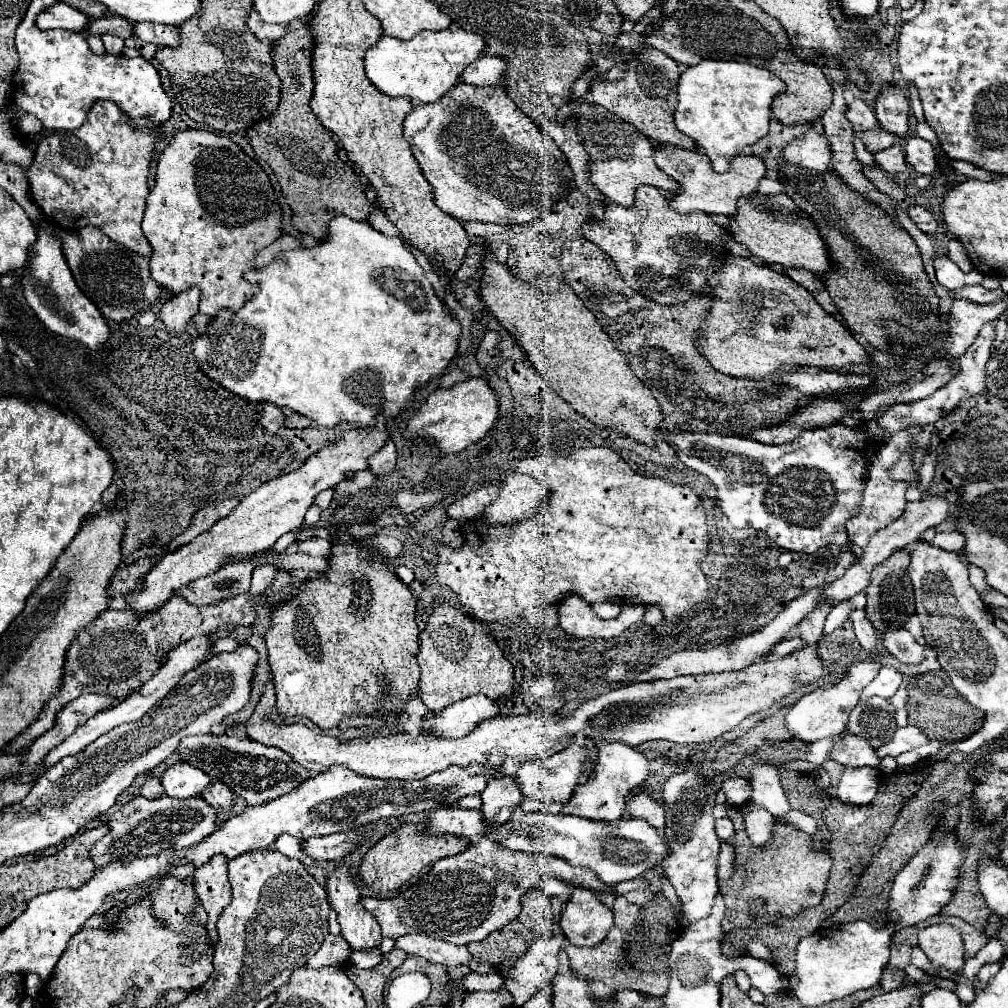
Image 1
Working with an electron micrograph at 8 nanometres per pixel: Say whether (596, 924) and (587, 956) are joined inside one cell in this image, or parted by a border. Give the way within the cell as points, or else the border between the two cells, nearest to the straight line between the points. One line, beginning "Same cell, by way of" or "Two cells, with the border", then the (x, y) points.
Two cells, with the border (566, 943), (581, 948), (599, 945), (613, 927), (614, 914), (612, 910)

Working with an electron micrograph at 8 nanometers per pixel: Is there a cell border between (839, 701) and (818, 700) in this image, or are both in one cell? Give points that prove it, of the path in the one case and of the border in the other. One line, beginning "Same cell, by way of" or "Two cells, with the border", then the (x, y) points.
Same cell, by way of (829, 696)

